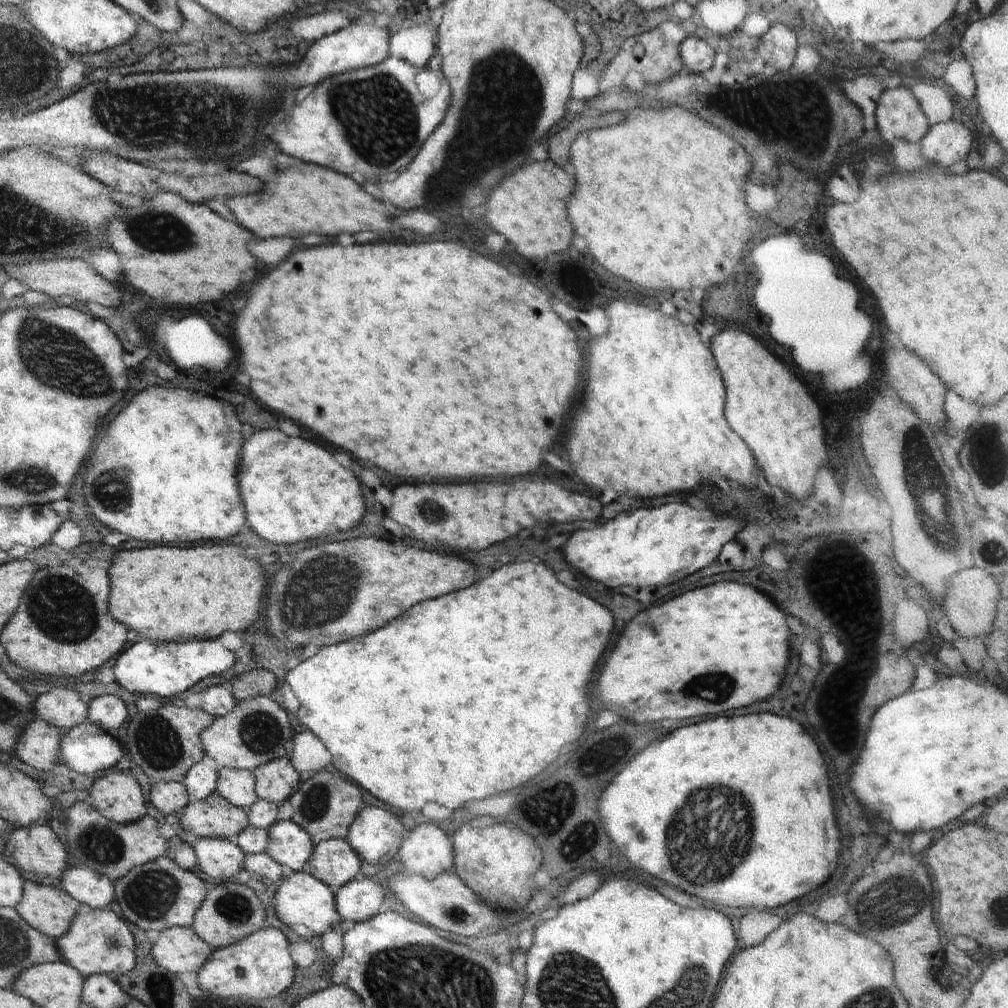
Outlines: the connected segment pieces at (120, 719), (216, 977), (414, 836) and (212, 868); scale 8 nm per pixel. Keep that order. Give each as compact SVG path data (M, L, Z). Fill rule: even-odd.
M115 695L98 696L87 705L87 720L96 723L102 730L118 730L132 713L124 701Z
M263 927L236 944L214 949L197 972L198 988L222 998L264 1000L287 993L294 985L296 964L280 929Z
M422 820L407 833L397 858L407 874L416 873L432 880L454 869L453 841L436 823Z
M196 837L192 846L192 850L196 854L198 868L212 878L235 881L236 874L243 869L245 854L234 840Z

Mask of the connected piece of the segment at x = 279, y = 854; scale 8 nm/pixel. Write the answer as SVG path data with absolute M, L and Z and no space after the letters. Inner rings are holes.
M278 820L268 830L268 856L294 872L310 860L315 844L310 835L292 820Z

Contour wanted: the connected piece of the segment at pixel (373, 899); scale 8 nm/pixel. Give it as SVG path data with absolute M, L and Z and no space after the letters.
M352 879L336 890L336 912L342 921L359 923L374 918L385 909L385 893L375 880Z

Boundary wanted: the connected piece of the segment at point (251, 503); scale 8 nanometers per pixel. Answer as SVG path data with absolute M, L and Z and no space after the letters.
M258 430L242 446L240 460L240 496L246 510L246 524L262 538L274 544L296 544L310 538L322 538L336 532L356 528L364 518L364 498L360 484L352 470L342 468L338 460L322 446L304 440L290 438L280 430Z

